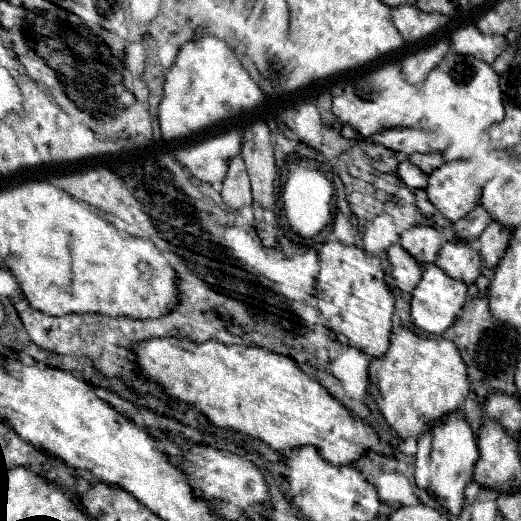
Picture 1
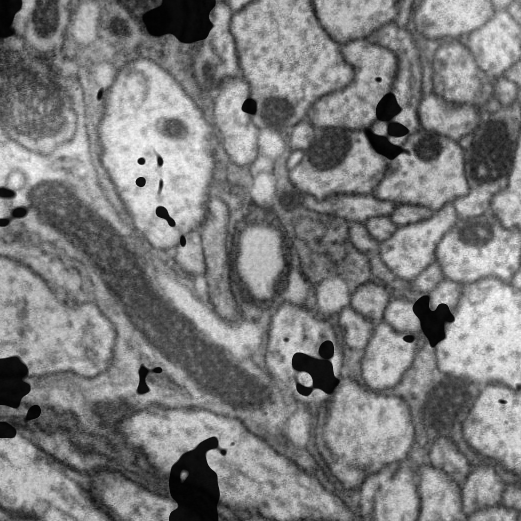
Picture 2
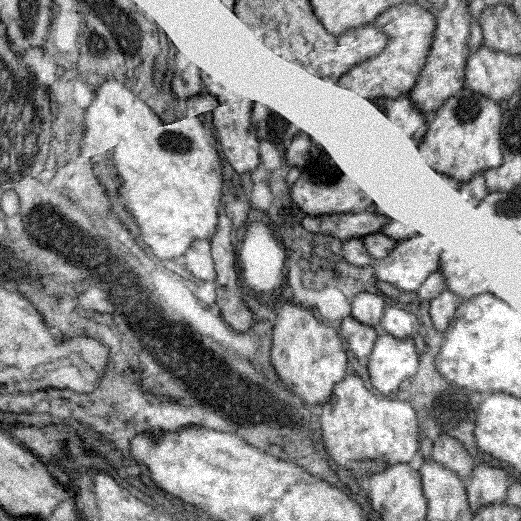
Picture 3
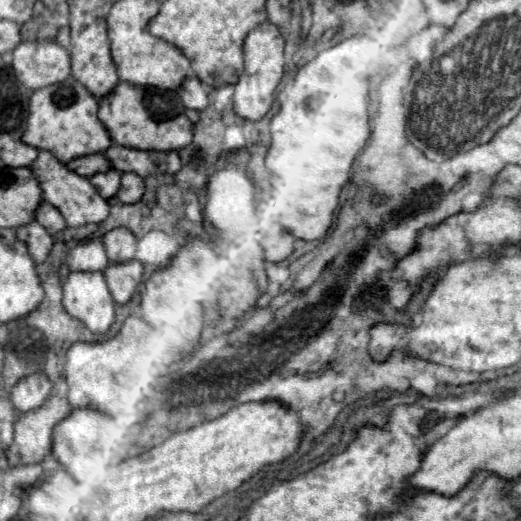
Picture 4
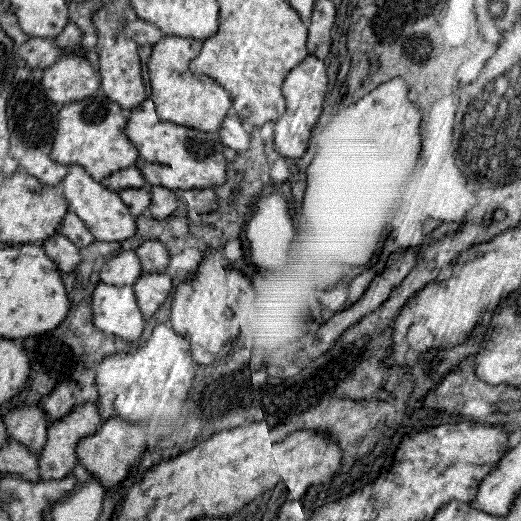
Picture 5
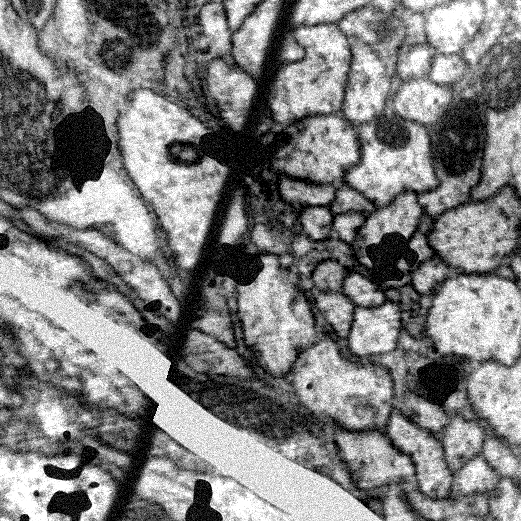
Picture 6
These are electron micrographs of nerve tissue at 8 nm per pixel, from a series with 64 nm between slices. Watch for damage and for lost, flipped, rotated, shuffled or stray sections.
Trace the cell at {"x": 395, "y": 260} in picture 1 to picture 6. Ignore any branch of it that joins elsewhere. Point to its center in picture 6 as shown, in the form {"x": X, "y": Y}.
{"x": 337, "y": 308}

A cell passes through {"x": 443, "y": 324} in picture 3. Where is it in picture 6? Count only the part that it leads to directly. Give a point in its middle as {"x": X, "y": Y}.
{"x": 433, "y": 271}

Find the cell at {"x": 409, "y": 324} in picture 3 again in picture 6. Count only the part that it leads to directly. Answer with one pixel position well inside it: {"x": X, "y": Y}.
{"x": 365, "y": 293}

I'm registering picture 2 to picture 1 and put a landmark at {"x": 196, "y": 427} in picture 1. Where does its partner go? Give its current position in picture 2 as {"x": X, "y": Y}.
{"x": 139, "y": 479}

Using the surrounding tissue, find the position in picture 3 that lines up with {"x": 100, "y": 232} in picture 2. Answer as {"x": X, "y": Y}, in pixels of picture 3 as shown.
{"x": 96, "y": 251}

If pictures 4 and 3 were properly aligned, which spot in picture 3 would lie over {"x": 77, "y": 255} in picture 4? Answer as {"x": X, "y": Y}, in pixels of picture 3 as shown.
{"x": 407, "y": 315}

